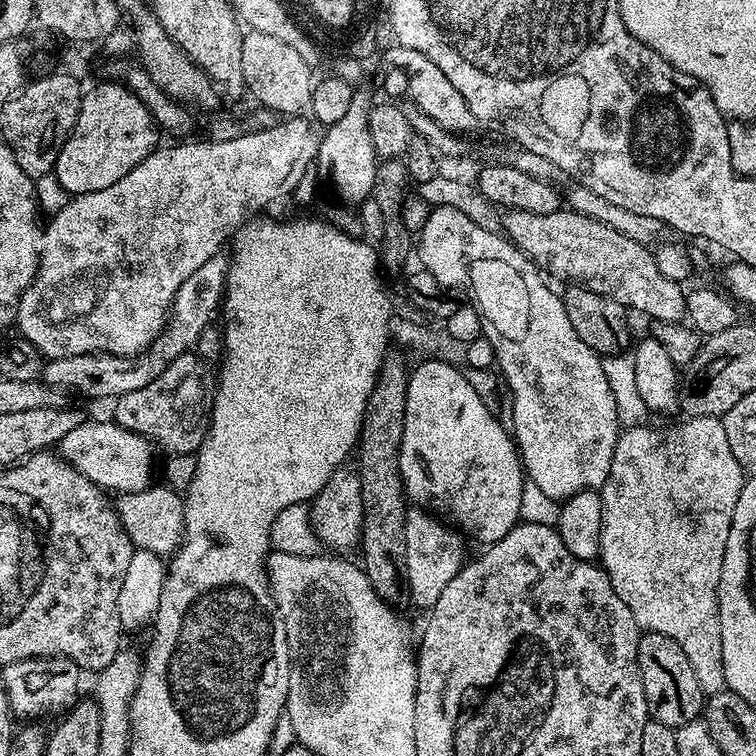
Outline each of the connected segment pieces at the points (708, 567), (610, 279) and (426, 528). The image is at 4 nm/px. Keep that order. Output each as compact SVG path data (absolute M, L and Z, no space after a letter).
M690 416L681 419L681 424L672 424L669 428L648 428L649 426L641 426L639 428L626 428L621 431L616 448L614 449L614 458L610 462L610 474L606 478L603 487L599 489L602 498L602 534L600 535L600 555L599 563L602 565L604 573L610 578L610 582L614 586L614 594L618 594L618 598L622 598L622 602L626 602L626 606L630 606L630 614L634 614L634 618L638 622L638 626L644 632L657 632L658 634L666 634L666 638L674 638L674 642L678 642L678 646L682 646L682 651L686 653L686 658L690 658L690 666L694 666L694 674L698 674L698 686L704 691L705 697L713 696L719 692L725 691L726 688L726 670L722 666L722 630L720 629L720 619L718 618L718 578L722 574L722 558L726 554L726 538L730 534L730 522L734 518L734 506L738 506L738 494L742 494L744 482L746 479L745 465L738 462L738 458L734 458L733 452L730 451L730 442L726 442L726 430L724 429L724 421L719 416Z
M508 210L505 213L503 235L553 281L583 284L596 294L614 298L614 302L623 304L633 313L645 312L660 324L679 324L685 319L685 291L679 283L662 276L653 250L643 248L638 241L619 236L602 221L591 220L580 212L557 210L538 214Z
M419 506L407 509L405 546L406 559L408 558L408 592L418 607L431 610L434 602L438 602L438 594L446 590L446 582L450 582L450 578L454 578L454 574L458 574L464 567L466 563L464 543L465 537L455 527L445 526L425 509Z

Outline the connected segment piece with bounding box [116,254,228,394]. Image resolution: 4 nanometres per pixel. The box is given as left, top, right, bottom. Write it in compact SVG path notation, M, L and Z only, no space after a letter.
M215 254L202 264L190 277L182 282L178 288L175 298L171 303L169 316L166 325L160 335L151 343L142 353L140 368L132 368L119 371L120 380L116 384L124 384L124 394L130 390L142 389L143 386L149 385L154 378L160 374L176 357L185 355L198 340L206 328L210 314L217 311L220 300L220 293L223 291L224 281L227 279L227 257L222 254Z

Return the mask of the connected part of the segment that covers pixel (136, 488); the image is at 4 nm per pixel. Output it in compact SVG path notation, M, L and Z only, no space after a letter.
M88 418L82 426L74 426L74 430L70 430L70 434L66 434L66 438L59 441L59 455L109 493L140 492L153 483L153 441L138 432L123 428L111 419L108 420Z

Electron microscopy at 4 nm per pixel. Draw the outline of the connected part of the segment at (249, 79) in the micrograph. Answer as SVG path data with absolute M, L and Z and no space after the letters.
M247 29L242 38L243 85L258 100L256 102L281 115L296 116L311 111L314 72L301 55L292 46L262 31Z

